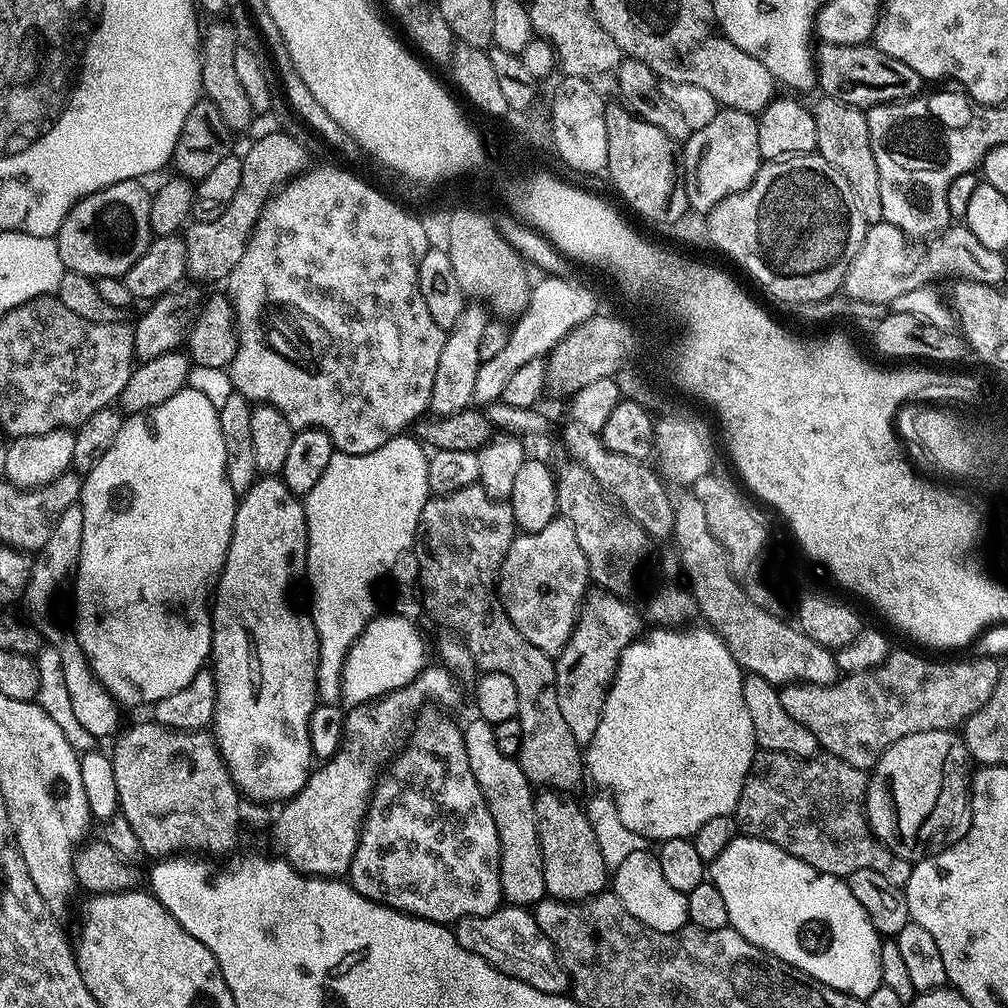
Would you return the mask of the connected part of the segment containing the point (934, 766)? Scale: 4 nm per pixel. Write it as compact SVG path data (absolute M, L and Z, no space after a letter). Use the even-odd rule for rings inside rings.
M926 730L922 734L906 734L906 738L898 738L898 742L891 744L880 755L868 776L864 812L873 836L894 855L912 860L916 856L916 839L919 838L920 831L923 828L943 826L944 819L952 808L952 799L960 792L960 779L964 776L964 767L967 764L970 764L968 747L955 731Z

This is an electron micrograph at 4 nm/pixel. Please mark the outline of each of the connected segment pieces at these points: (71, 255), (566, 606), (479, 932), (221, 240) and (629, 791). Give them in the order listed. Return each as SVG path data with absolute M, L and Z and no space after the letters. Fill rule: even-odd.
M123 180L106 186L80 201L66 214L54 239L65 269L93 278L124 277L146 254L154 237L150 226L150 206L153 193L143 188L140 180Z
M563 518L552 520L550 526L542 526L542 530L537 532L517 535L498 573L498 595L504 603L510 622L514 622L518 634L522 634L522 638L526 638L530 646L538 646L538 650L553 658L560 655L575 630L576 620L579 619L586 600L584 591L587 588L590 588L590 569L586 555L578 546L571 522Z
M501 906L488 916L463 916L456 921L454 931L463 948L477 952L499 972L506 973L510 978L518 978L522 982L526 982L526 986L534 986L534 990L560 994L569 987L568 976L564 972L560 960L556 957L556 951L550 942L550 938L546 938L546 934L542 934L535 915L528 908Z
M279 130L271 131L261 140L254 141L248 153L243 153L242 183L238 186L238 194L234 194L234 199L230 201L230 206L226 206L226 214L222 214L222 218L214 218L214 222L192 222L187 225L183 238L189 277L227 281L238 262L242 262L242 254L256 229L256 223L274 193L309 167L310 155L306 149Z
M656 626L651 629L653 632L645 631L642 638L637 638L630 646L626 646L624 655L616 666L616 676L612 680L608 696L604 700L602 722L598 722L598 730L594 730L594 738L586 745L587 775L589 777L592 775L604 787L601 789L610 793L612 801L616 803L618 818L622 818L626 827L634 830L634 834L644 837L648 842L652 840L663 842L670 838L690 838L703 824L710 822L710 818L732 816L735 813L738 798L742 794L742 786L748 777L752 759L756 757L758 751L754 738L754 726L750 726L750 713L746 711L746 698L742 698L745 673L739 662L732 657L719 632L708 626L684 627Z

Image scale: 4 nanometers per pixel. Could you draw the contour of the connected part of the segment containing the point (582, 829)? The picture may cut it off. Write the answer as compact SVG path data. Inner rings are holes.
M540 790L535 797L547 895L554 900L585 900L605 891L610 884L610 870L602 862L602 850L598 850L598 838L594 838L585 805L564 790Z

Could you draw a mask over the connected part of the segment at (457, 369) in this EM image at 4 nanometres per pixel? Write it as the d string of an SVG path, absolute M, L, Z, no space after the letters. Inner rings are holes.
M469 303L460 315L460 323L444 337L442 354L438 358L438 370L434 374L434 390L430 405L435 415L449 416L461 412L474 401L474 382L478 379L478 370L482 363L478 346L482 343L482 330L486 330L486 322L490 318L489 309L483 303L480 304Z

